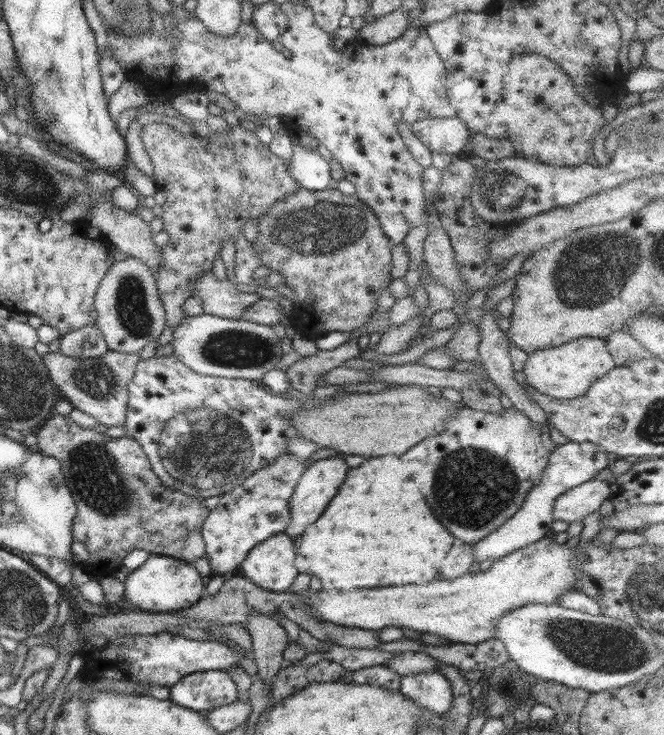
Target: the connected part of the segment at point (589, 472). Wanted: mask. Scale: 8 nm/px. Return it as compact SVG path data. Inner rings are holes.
M569 441L558 445L550 455L544 473L541 474L542 481L538 486L531 488L516 514L502 524L500 529L494 530L486 538L473 544L473 560L478 563L484 562L484 560L495 561L551 535L551 525L554 522L552 512L554 512L554 503L558 497L568 490L580 486L583 482L595 479L596 474L608 467L608 453L602 446L594 443Z

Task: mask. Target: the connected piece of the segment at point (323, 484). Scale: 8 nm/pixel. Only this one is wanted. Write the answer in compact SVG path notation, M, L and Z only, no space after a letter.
M340 455L310 463L304 475L299 479L294 495L290 497L290 503L288 503L291 510L290 523L283 534L295 542L298 541L298 538L304 534L304 530L322 516L322 512L330 504L330 498L334 498L334 494L338 494L338 486L342 486L348 470L348 464Z

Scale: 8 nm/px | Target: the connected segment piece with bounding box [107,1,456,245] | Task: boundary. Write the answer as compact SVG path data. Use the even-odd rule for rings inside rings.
M272 1L258 5L254 10L253 22L242 22L238 32L230 38L222 38L222 36L216 36L212 32L207 31L205 25L196 18L188 18L186 22L182 24L175 24L172 28L172 34L166 33L164 38L158 38L154 34L153 28L150 30L142 30L138 36L134 38L126 38L122 34L116 34L116 32L107 32L108 46L112 49L114 57L118 63L122 63L122 68L127 75L128 80L134 81L146 88L146 82L148 84L158 84L156 90L152 90L154 94L160 92L160 96L173 96L176 92L184 92L184 90L201 91L204 93L216 92L216 94L224 94L236 103L236 106L240 108L241 115L250 117L252 119L264 119L264 118L277 118L281 120L282 128L291 135L304 136L307 140L313 139L314 142L326 146L326 150L330 151L333 158L335 158L343 168L345 172L345 178L350 180L356 188L355 196L362 202L365 202L377 216L379 223L381 224L384 234L391 240L393 245L400 245L404 242L404 238L408 236L408 232L416 226L422 226L422 224L428 222L428 208L430 203L424 198L424 186L422 185L422 174L424 174L424 167L420 165L415 159L413 159L410 151L408 151L404 141L398 132L398 122L414 124L418 120L424 120L424 118L455 118L456 108L450 104L450 99L446 94L445 83L447 80L447 70L444 66L444 62L437 54L433 43L428 38L427 30L425 26L414 25L412 28L408 28L402 37L397 40L392 40L388 44L382 45L370 45L362 44L361 40L354 40L341 50L335 50L332 48L334 43L333 36L326 34L322 31L315 22L314 12L310 8L304 6L304 1L300 2L287 2L283 4L273 3ZM274 42L282 44L282 50L276 50L274 48Z

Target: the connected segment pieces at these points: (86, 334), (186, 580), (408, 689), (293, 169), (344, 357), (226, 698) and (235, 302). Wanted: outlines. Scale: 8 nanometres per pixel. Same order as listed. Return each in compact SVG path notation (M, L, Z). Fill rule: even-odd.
M86 325L61 338L60 349L74 358L94 358L104 356L109 351L101 330L95 325Z
M150 555L137 569L130 570L126 577L124 598L142 612L168 613L192 608L203 598L206 577L194 567L180 559L166 555Z
M438 670L401 677L400 692L418 706L427 708L442 718L452 706L452 689L449 680Z
M292 139L292 156L285 163L288 174L299 188L319 191L335 184L330 177L329 162L320 155L318 149L302 146L296 139Z
M352 338L335 349L318 350L316 355L302 357L286 371L291 387L312 395L321 374L324 375L337 366L343 366L348 360L361 354L358 339Z
M207 670L183 676L170 688L169 699L188 710L207 714L236 702L238 690L227 671Z
M213 271L202 272L193 284L193 297L199 298L206 314L240 319L243 310L261 298L260 294L239 292L228 279L218 279Z

